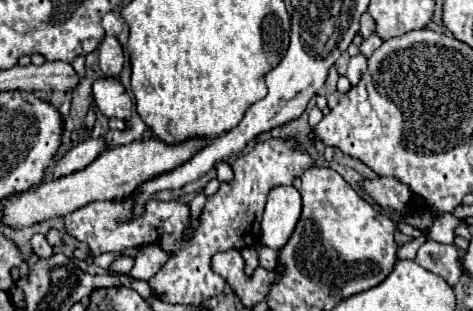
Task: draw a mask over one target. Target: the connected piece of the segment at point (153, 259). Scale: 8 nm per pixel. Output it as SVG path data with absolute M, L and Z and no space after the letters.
M153 246L141 248L139 254L135 256L135 266L131 270L131 278L149 280L159 270L159 264L163 264L163 260L167 260L167 256L163 256L163 252L159 252L159 248L153 248Z

